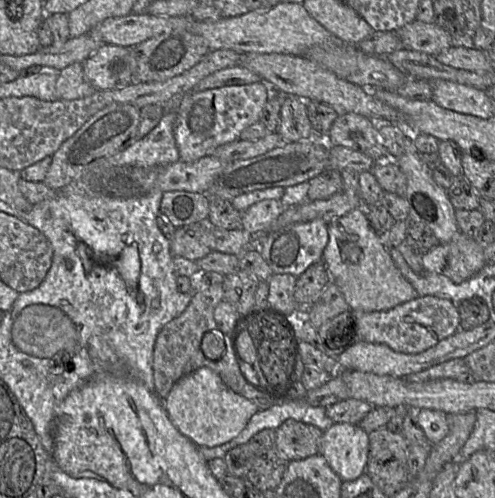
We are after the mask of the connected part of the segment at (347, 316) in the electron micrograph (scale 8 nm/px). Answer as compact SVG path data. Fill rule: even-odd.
M351 310L323 323L317 333L327 347L322 346L322 352L336 359L347 348L357 343L356 323Z

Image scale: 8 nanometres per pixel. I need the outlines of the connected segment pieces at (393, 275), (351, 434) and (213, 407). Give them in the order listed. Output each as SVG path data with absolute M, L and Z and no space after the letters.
M362 205L328 224L328 243L322 260L353 311L386 311L419 296L396 267L382 238L370 226Z
M335 423L323 432L319 454L342 481L353 481L366 472L369 434L359 425Z
M201 367L181 377L163 400L176 429L197 447L215 447L235 438L259 410L247 398L233 392L210 368Z

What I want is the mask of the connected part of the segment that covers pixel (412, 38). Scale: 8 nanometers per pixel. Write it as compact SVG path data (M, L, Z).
M414 20L396 31L402 47L436 56L451 47L453 36L436 23Z

